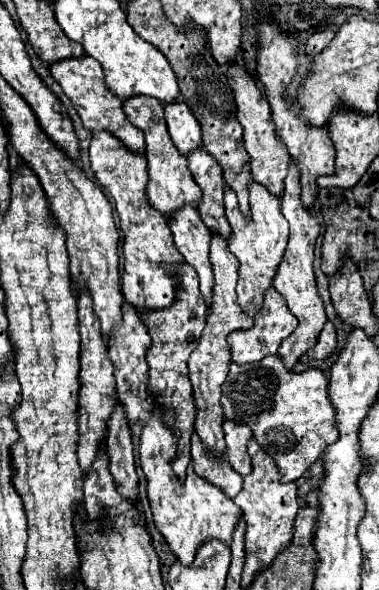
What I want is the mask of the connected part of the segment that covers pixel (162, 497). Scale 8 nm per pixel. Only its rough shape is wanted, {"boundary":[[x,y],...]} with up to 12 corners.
{"boundary":[[152,403],[140,467],[158,531],[184,563],[206,539],[230,545],[240,507],[172,471],[176,413]]}

